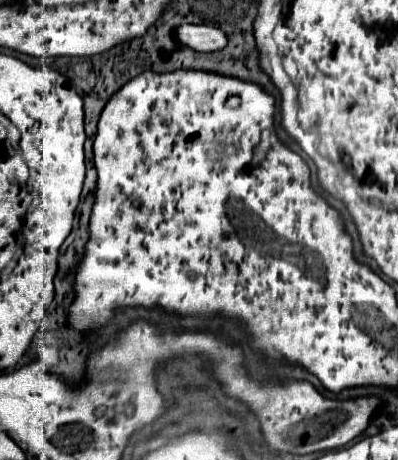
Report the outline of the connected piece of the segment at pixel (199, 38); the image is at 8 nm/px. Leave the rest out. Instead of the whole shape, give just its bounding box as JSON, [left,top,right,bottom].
[175,24,227,52]

